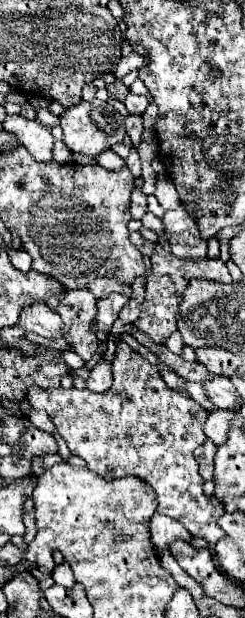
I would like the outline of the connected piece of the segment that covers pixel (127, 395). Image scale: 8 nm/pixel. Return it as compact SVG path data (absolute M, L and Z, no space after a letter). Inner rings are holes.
M118 340L116 344L116 356L118 366L114 366L114 384L110 390L96 394L90 390L38 390L36 386L28 390L28 402L34 410L46 410L50 420L54 422L60 436L66 440L72 454L86 460L88 470L104 476L106 480L136 476L152 486L158 508L164 516L170 516L178 522L182 522L188 532L194 538L202 538L208 544L216 544L224 530L216 526L216 520L226 512L224 504L218 502L216 496L206 496L202 490L202 476L198 472L198 462L194 460L194 450L206 442L204 434L204 422L208 418L208 410L204 410L200 404L196 404L188 394L176 392L166 386L156 366L152 366L148 360L144 360L136 350L132 350L126 342Z

